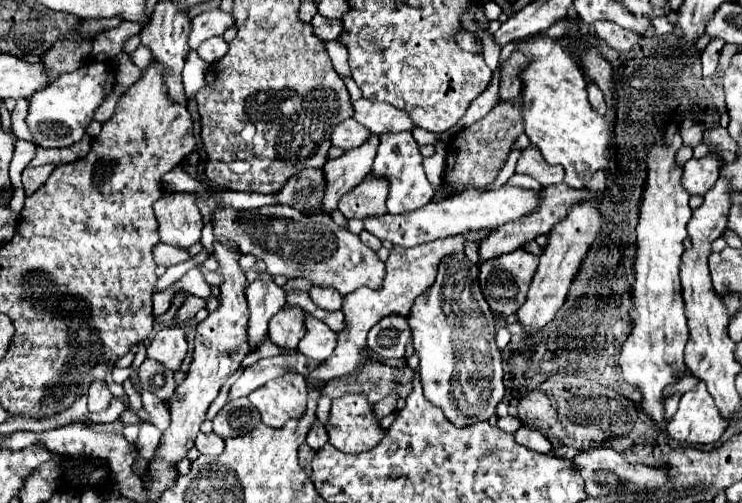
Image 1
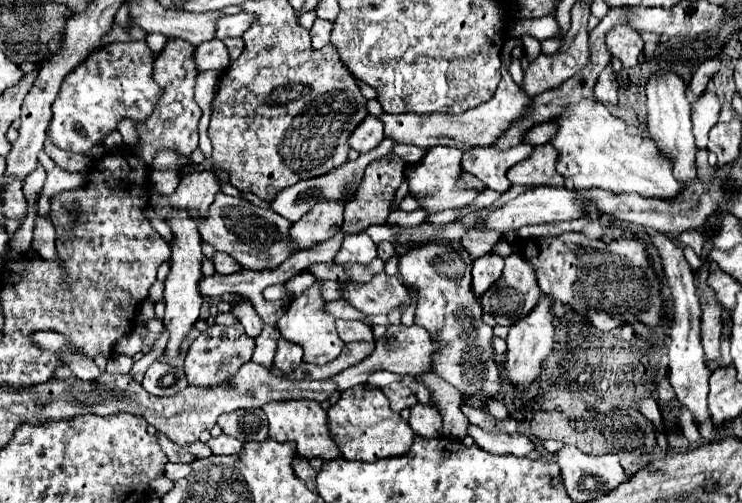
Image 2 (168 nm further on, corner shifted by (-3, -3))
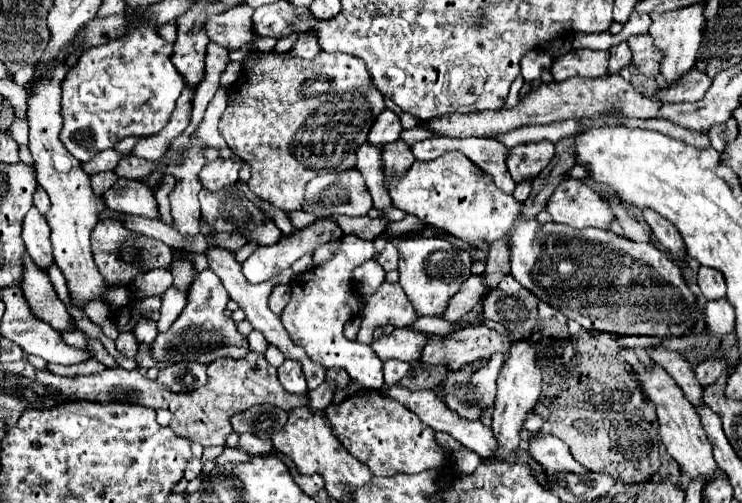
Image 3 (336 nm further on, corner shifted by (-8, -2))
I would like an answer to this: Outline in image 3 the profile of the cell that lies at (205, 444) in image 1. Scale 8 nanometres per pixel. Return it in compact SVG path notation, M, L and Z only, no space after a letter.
M241 434L239 436L239 446L251 454L251 456L261 456L261 454L269 454L273 450L273 444L271 440L261 440L253 434Z

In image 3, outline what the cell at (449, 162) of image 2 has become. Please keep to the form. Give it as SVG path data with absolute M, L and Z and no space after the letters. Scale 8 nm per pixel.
M445 152L435 160L415 160L415 164L405 172L397 174L391 180L385 180L393 206L405 214L417 216L421 222L447 232L463 240L467 248L477 248L479 242L493 244L495 240L507 238L509 244L509 262L513 278L527 290L531 290L539 300L547 302L563 316L579 322L587 330L609 332L609 334L627 334L627 336L683 336L683 332L701 328L705 324L705 312L699 306L697 296L689 290L683 280L681 268L657 246L645 242L633 242L613 234L611 230L585 228L575 230L565 224L547 222L543 226L535 220L521 220L523 202L515 200L513 194L507 194L495 186L487 172L481 172L467 156L461 152Z

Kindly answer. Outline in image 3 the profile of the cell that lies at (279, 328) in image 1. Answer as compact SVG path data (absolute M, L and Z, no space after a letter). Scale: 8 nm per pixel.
M285 360L285 364L279 368L279 382L291 394L307 394L309 392L305 376L301 372L301 366L295 360Z

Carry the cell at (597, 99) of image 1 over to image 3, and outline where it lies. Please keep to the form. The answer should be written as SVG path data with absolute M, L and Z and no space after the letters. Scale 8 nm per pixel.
M619 42L615 46L609 48L611 52L611 60L609 60L609 74L617 74L625 64L631 62L631 50L627 46L627 42Z

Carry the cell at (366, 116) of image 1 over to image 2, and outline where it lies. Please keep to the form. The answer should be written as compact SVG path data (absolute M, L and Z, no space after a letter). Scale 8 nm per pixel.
M504 65L500 67L500 73L502 73L502 79L496 89L496 95L490 101L486 101L474 109L468 109L462 115L442 115L442 113L432 113L432 115L382 113L382 115L378 115L378 119L384 123L384 135L394 139L396 143L410 143L410 145L418 145L422 149L430 149L436 145L448 145L448 147L466 151L476 145L484 145L484 147L492 145L496 141L496 137L524 113L524 109L530 101L530 97L524 95L520 91L520 87L514 83L514 79L510 77L510 73Z

